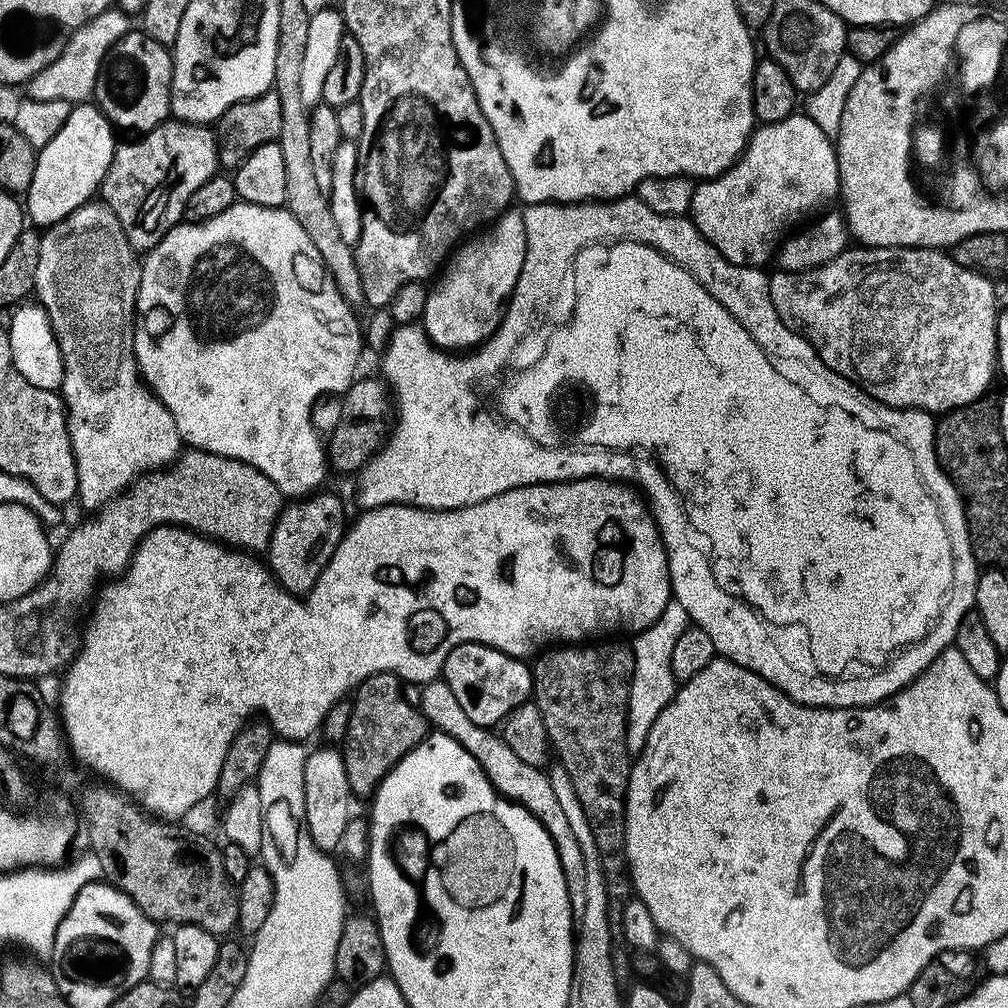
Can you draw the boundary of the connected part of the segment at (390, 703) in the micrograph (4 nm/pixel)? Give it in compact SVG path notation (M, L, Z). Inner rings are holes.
M375 672L373 676L366 677L351 697L352 712L348 715L348 729L342 741L342 753L346 770L346 782L353 797L371 797L376 787L384 781L384 776L393 768L407 752L412 752L414 746L424 741L430 731L430 725L425 720L415 703L412 704L404 697L402 681L395 672Z

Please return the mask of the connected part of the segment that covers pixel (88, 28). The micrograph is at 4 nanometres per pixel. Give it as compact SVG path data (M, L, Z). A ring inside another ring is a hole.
M113 6L102 14L90 18L81 28L75 29L67 37L62 54L46 66L26 85L26 96L29 100L66 100L75 106L87 101L95 93L96 83L100 81L100 73L112 51L112 48L120 39L130 31L130 16Z

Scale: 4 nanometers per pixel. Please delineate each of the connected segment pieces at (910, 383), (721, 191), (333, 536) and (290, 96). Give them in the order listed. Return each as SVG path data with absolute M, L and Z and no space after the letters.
M849 247L847 252L838 254L831 264L823 264L820 268L809 268L807 272L773 271L768 277L770 302L774 302L774 310L778 318L791 332L799 332L805 337L818 358L830 370L837 372L852 384L858 385L868 396L872 396L877 405L885 404L888 408L917 408L920 412L936 412L943 414L954 408L964 408L968 404L976 404L979 396L988 388L992 375L996 376L996 288L988 276L958 265L947 251L934 248L865 248Z
M793 114L782 122L760 124L753 131L736 163L731 164L721 176L701 180L693 187L690 219L692 225L702 234L702 238L706 238L706 242L710 242L710 246L714 246L714 250L718 250L722 258L738 266L759 268L767 265L771 256L773 259L782 240L780 232L787 233L793 226L807 221L811 212L819 213L828 206L823 204L837 199L839 190L840 175L833 137L823 133L817 123L805 114Z
M317 490L285 503L266 549L266 564L271 575L285 592L293 596L307 597L346 531L343 502L334 493L324 491Z
M290 78L285 84L277 83L275 92L280 95L282 102L282 130L280 131L279 145L282 150L282 158L286 161L286 201L287 211L296 217L298 226L306 230L306 238L314 242L314 250L322 258L328 275L338 286L342 298L353 306L364 304L362 294L362 278L358 278L358 266L353 245L345 242L337 224L334 222L334 214L328 205L325 185L320 185L318 170L314 162L310 162L310 122L308 121L310 110L302 104L301 87L296 78Z

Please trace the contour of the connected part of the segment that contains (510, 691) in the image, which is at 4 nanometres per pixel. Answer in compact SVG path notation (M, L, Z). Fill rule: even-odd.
M460 644L450 650L444 663L442 679L450 686L450 690L454 690L454 698L458 698L458 706L462 706L462 710L470 717L470 722L483 728L499 725L516 707L528 702L532 695L531 667L521 657L511 656L485 644Z

